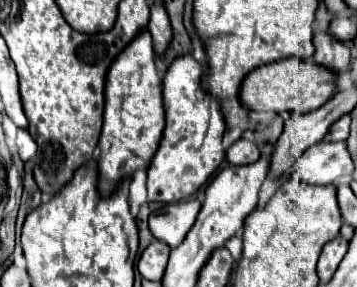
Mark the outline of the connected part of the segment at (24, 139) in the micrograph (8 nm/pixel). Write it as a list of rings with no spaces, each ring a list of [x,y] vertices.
[[[18,130],[16,142],[18,142],[18,152],[20,152],[22,162],[28,162],[28,160],[36,154],[36,142],[34,142],[32,136],[30,136],[28,132],[24,132],[24,130]]]

